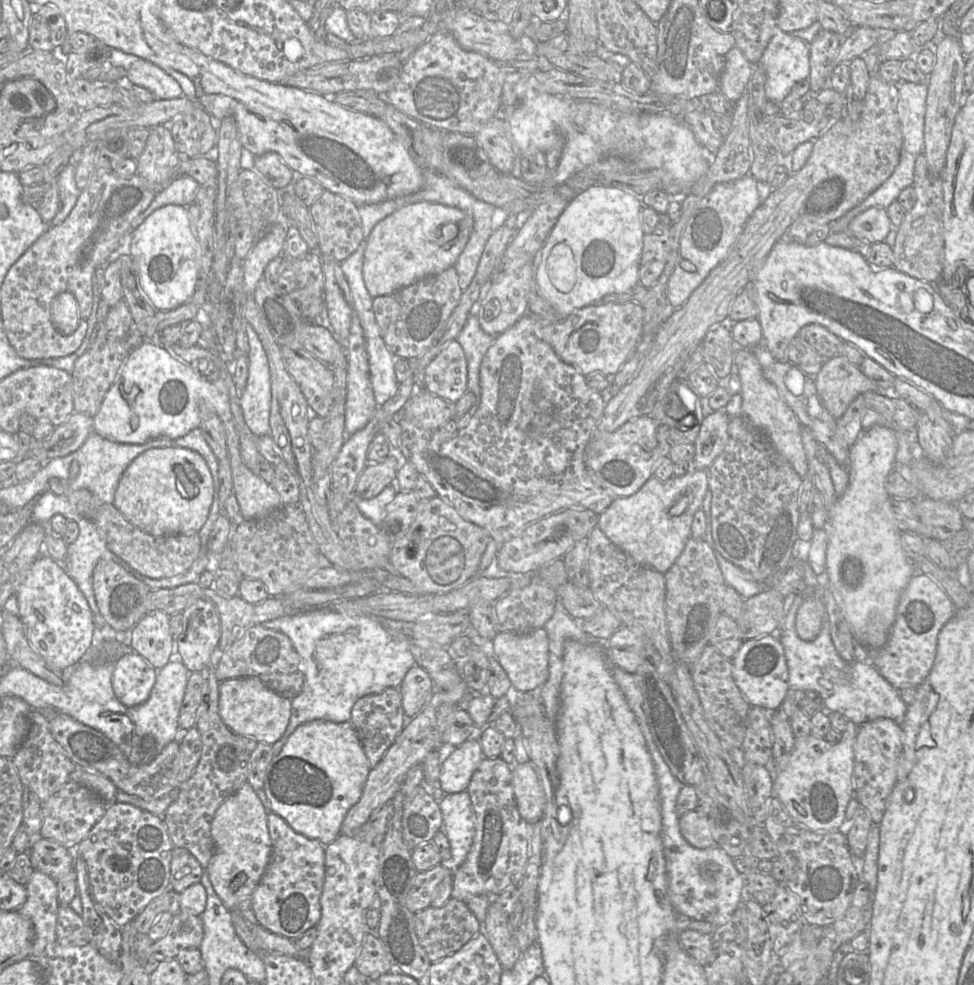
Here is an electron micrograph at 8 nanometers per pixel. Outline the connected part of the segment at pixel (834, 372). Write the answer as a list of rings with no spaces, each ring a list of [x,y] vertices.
[[[842,355],[826,359],[814,380],[822,406],[836,420],[859,395],[879,388]]]

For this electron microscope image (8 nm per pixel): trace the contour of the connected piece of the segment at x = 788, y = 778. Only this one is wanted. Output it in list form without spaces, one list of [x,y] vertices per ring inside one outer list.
[[[847,722],[846,730],[842,732],[840,742],[830,743],[825,738],[812,733],[796,737],[795,743],[786,765],[777,770],[773,776],[773,797],[777,797],[790,816],[808,829],[815,832],[839,830],[845,823],[845,812],[853,796],[852,774],[854,769],[854,751],[859,725]]]

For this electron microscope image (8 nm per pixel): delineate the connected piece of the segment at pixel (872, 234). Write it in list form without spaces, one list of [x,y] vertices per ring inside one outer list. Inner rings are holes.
[[[871,207],[853,218],[847,231],[854,238],[875,244],[885,240],[892,226],[885,208]]]

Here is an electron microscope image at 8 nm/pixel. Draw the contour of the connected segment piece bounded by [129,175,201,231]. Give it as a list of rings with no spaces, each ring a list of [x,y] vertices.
[[[177,175],[166,188],[156,194],[145,211],[139,214],[130,224],[129,230],[133,231],[143,218],[147,218],[156,209],[175,204],[188,206],[197,195],[201,185],[189,175]]]

